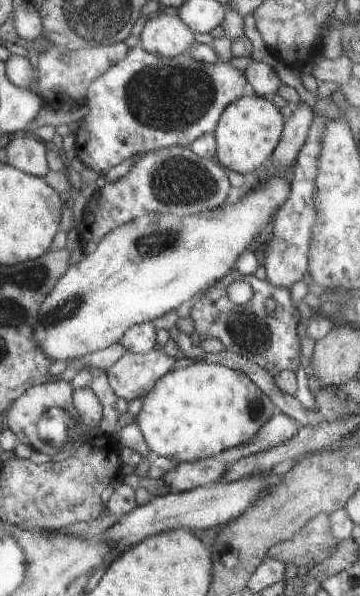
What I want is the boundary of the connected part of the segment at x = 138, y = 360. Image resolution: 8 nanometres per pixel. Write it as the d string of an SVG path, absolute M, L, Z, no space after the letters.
M152 349L142 354L125 352L108 370L108 382L115 395L128 401L141 399L168 371L177 357Z

